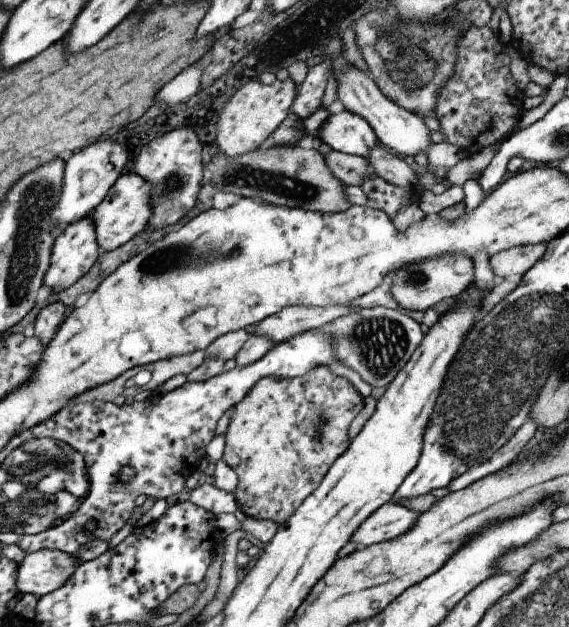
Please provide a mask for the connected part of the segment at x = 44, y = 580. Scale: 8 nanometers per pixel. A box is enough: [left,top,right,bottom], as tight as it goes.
[16,550,77,597]

